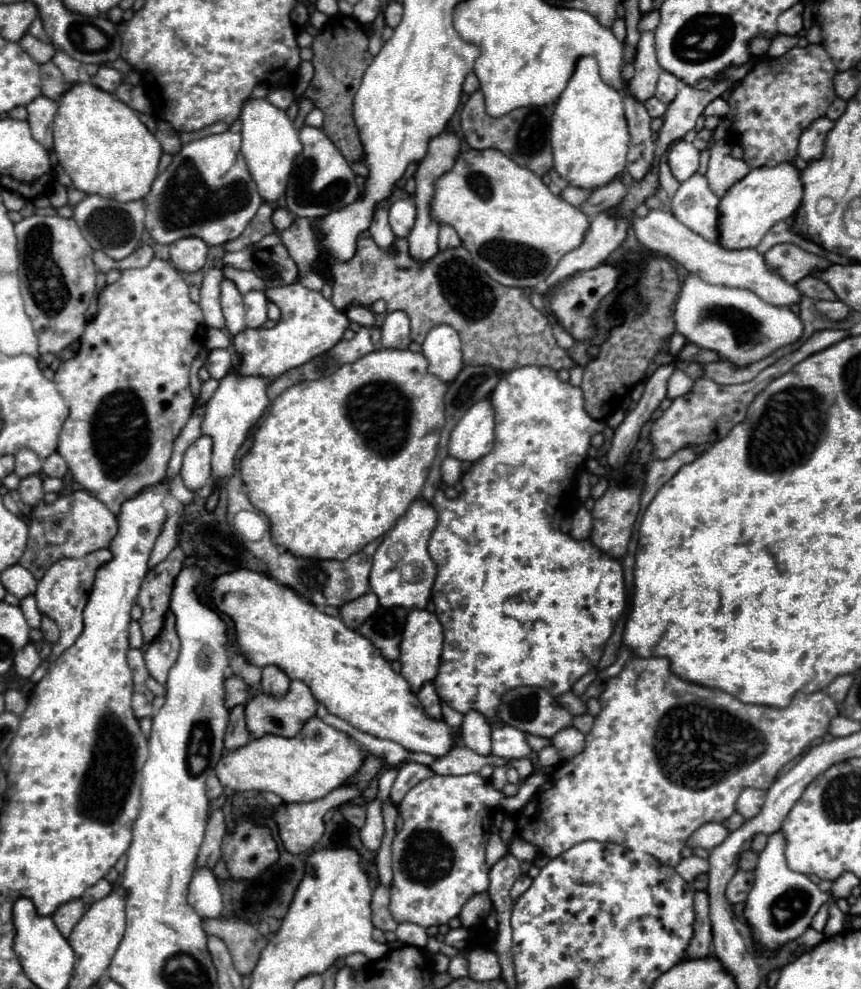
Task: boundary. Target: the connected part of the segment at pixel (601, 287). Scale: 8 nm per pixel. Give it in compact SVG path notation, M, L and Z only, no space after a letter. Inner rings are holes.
M600 265L596 269L578 273L576 277L570 277L568 281L564 281L564 285L558 285L556 289L548 291L550 293L550 305L554 315L558 317L558 323L574 337L574 339L590 339L594 335L594 325L592 325L592 313L596 311L600 299L610 293L616 287L618 281L618 271L610 265Z

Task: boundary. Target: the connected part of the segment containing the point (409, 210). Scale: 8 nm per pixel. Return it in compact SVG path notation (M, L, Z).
M412 199L394 201L390 205L390 209L388 209L390 227L392 227L392 231L394 231L396 237L408 237L408 233L412 229L412 221L416 219L416 207L410 201Z

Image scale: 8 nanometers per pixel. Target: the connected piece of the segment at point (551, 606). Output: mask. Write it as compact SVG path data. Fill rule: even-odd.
M528 365L528 367L520 367L510 371L492 391L490 395L492 407L496 411L496 439L494 439L494 449L484 455L482 459L478 459L460 479L464 491L455 499L447 499L442 490L438 490L432 499L432 507L438 511L438 525L430 537L428 543L428 551L430 557L434 559L436 567L438 567L438 577L434 581L434 605L436 605L436 615L444 627L444 651L440 657L440 667L438 667L438 675L434 679L436 691L438 695L452 705L452 709L456 709L458 713L468 713L470 709L482 713L492 729L492 755L502 757L506 761L514 761L514 759L530 759L534 767L538 767L538 755L536 751L532 751L532 747L526 741L526 735L516 729L510 727L502 721L498 721L498 707L500 707L500 699L506 691L514 689L514 687L542 687L553 697L558 697L566 691L572 689L572 685L586 675L590 669L594 669L600 661L602 649L608 641L608 637L612 635L614 629L614 621L620 619L620 615L624 613L626 607L626 591L624 591L624 575L622 575L622 567L618 571L618 559L606 555L604 551L600 551L592 541L576 541L570 535L560 531L560 517L558 517L558 499L562 497L562 485L566 485L566 481L572 479L574 471L578 467L584 465L586 457L588 457L588 447L590 447L590 439L596 433L604 431L604 425L596 419L592 419L586 409L584 409L584 397L582 397L582 389L574 387L566 381L560 381L556 371L548 369L548 367L536 367L536 365ZM508 469L516 469L510 475L504 475Z

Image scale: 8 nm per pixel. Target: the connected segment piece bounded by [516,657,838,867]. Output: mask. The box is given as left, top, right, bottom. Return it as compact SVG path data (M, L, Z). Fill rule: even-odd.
M634 657L618 677L610 679L604 693L600 695L600 705L602 711L594 721L592 731L586 735L586 749L584 753L580 753L580 757L574 757L568 763L560 763L560 767L554 771L554 785L548 791L538 793L536 797L532 797L532 801L518 813L518 821L516 821L516 833L530 841L532 845L536 845L544 855L548 857L558 857L560 853L564 853L566 849L570 849L576 843L582 841L612 841L612 843L620 843L632 851L640 851L640 853L648 853L652 857L656 857L660 863L664 865L672 865L676 867L680 861L680 851L686 845L688 837L702 827L704 823L722 823L724 819L728 819L734 813L734 805L736 799L740 795L742 789L746 787L754 787L754 789L768 789L774 781L778 771L790 763L792 759L796 759L814 739L824 737L828 733L828 725L830 721L838 715L838 705L832 701L832 697L828 697L824 691L816 691L816 693L796 693L792 703L784 709L774 709L774 707L760 707L760 705L746 705L740 703L736 697L718 691L718 689L708 689L696 683L688 683L680 677L676 677L674 673L670 673L670 663L664 657L650 657L650 659L640 659Z

